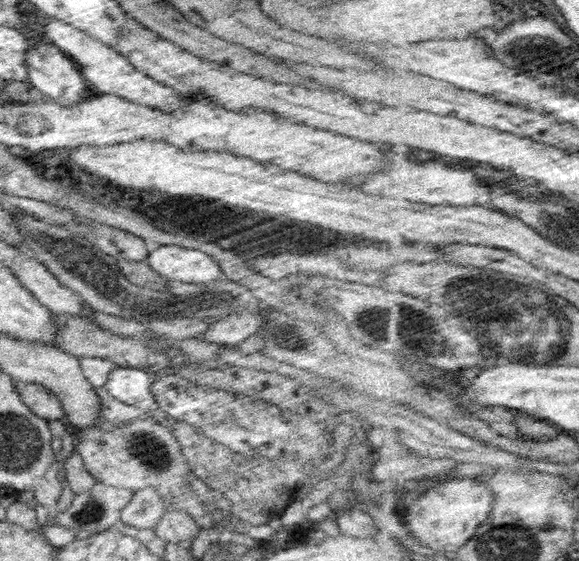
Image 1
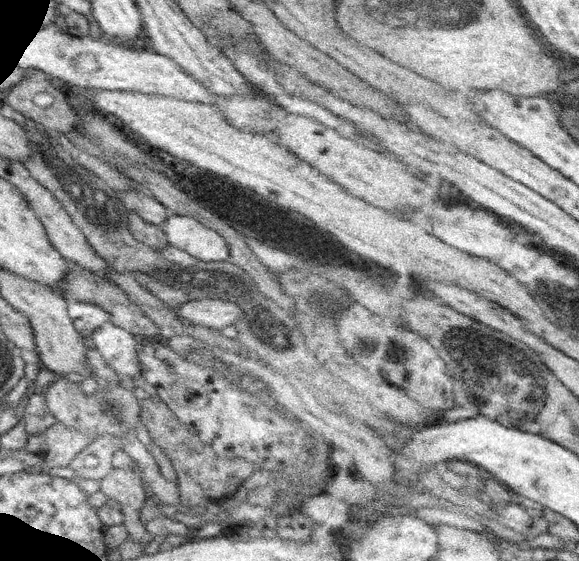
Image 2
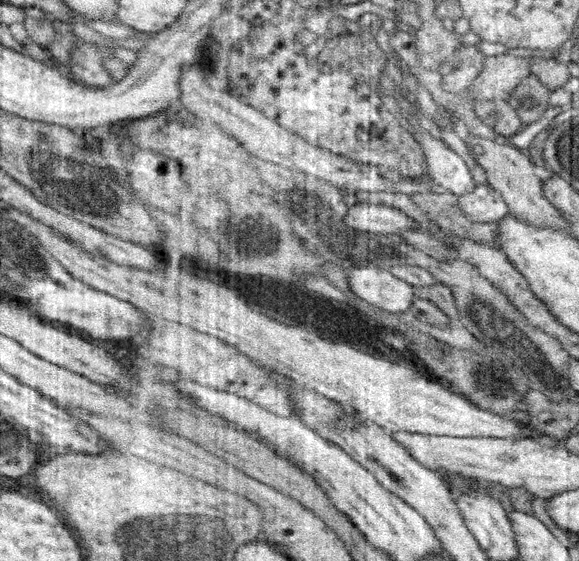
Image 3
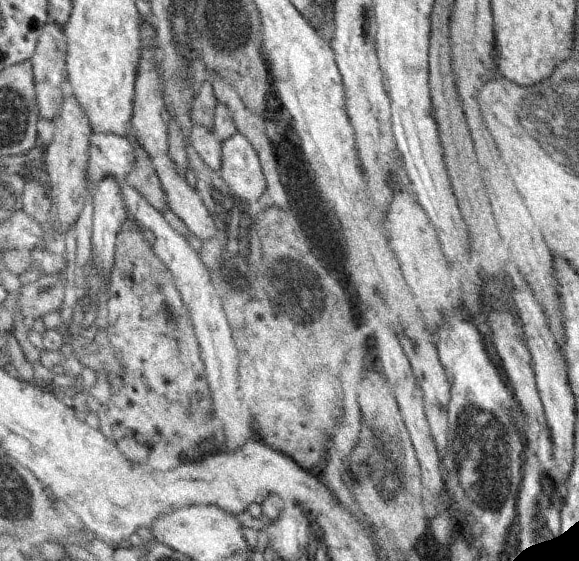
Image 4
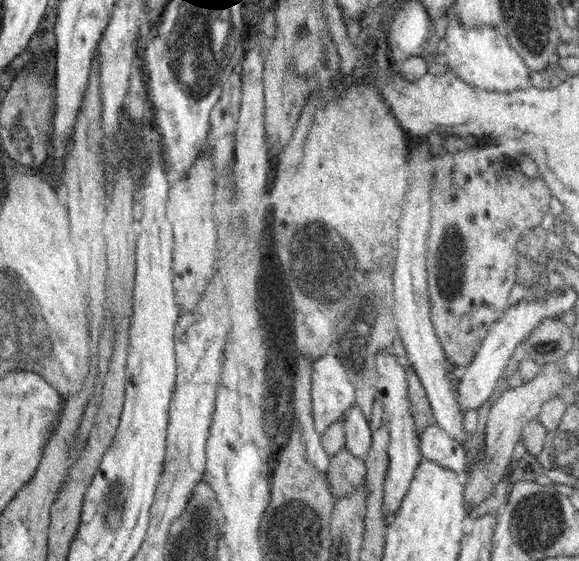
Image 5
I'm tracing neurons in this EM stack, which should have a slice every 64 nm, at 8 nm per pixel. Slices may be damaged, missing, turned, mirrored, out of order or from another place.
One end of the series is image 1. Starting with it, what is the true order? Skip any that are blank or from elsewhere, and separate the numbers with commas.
1, 2, 3, 4, 5

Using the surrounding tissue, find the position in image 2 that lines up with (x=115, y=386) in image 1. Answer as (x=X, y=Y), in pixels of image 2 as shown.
(x=95, y=337)

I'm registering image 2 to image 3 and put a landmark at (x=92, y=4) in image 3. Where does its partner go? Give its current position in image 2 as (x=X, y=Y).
(x=466, y=545)

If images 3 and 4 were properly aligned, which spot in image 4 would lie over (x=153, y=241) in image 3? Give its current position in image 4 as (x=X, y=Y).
(x=369, y=359)

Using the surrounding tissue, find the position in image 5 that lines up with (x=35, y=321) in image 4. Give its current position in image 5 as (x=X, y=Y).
(x=575, y=321)

